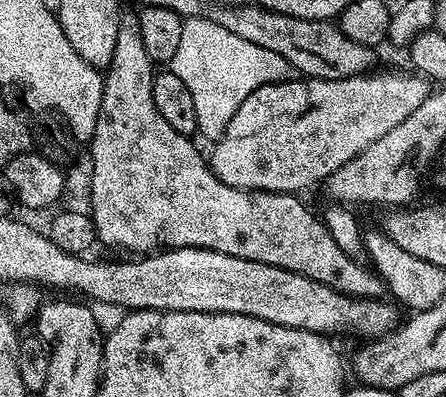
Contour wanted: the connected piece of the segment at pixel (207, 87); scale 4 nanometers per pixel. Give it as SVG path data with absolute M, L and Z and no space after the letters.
M186 18L182 24L182 37L178 52L174 52L170 68L186 84L190 97L194 99L194 112L198 116L197 131L209 140L221 138L226 124L242 108L242 100L266 84L286 82L294 71L283 56L270 48L258 48L250 40L242 40L234 32L226 32L222 24L214 24L201 18Z

